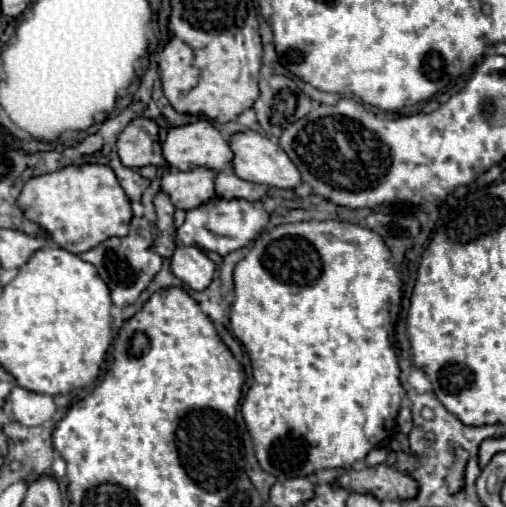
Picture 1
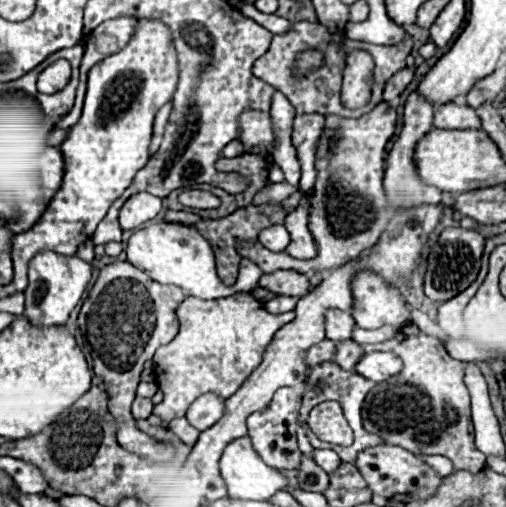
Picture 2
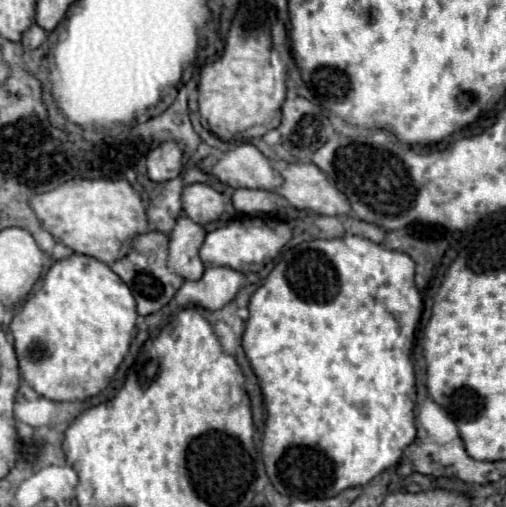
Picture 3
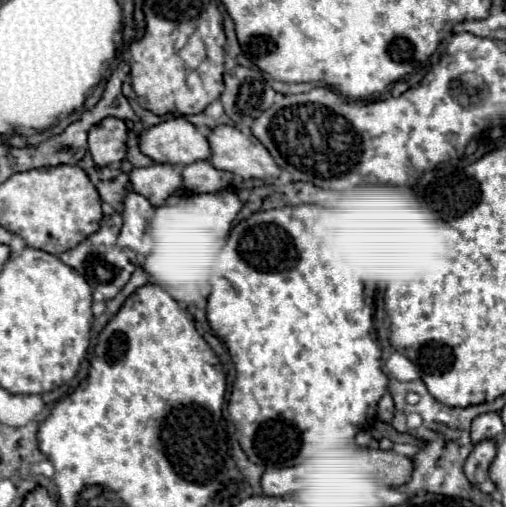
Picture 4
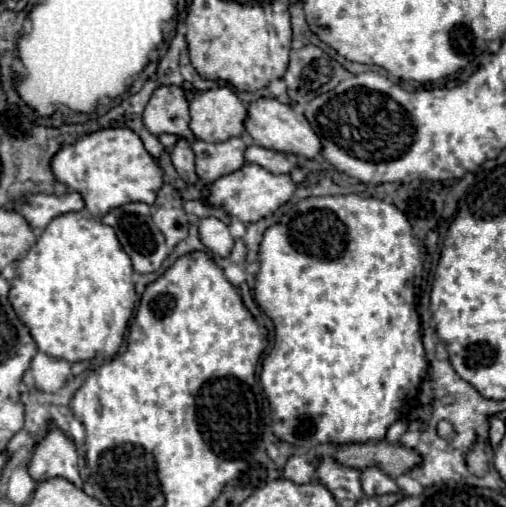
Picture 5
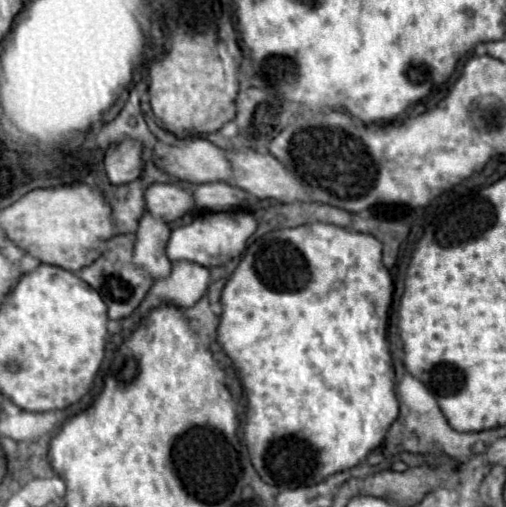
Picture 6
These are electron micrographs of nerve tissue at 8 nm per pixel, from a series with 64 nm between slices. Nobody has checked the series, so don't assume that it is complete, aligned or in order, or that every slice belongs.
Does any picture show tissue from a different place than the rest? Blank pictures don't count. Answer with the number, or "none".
2

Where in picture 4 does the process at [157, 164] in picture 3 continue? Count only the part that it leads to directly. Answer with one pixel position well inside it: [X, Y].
[107, 141]

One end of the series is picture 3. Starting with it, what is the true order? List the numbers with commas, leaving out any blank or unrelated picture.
3, 6, 4, 1, 5

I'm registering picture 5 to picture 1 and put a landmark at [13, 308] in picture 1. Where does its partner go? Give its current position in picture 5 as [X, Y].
[35, 273]

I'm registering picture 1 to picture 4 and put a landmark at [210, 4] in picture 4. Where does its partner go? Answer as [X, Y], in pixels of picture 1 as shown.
[246, 13]

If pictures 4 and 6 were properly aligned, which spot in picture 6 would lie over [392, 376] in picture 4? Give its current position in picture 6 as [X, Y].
[405, 397]

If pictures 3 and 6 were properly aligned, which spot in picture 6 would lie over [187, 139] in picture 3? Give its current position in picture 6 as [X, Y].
[143, 140]

